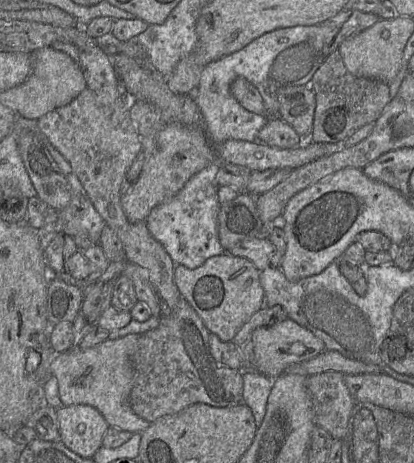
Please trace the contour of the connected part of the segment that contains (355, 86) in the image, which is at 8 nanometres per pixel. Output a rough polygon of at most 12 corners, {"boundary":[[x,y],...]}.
{"boundary":[[339,51],[310,85],[311,141],[339,142],[374,123],[387,83],[352,75]]}

